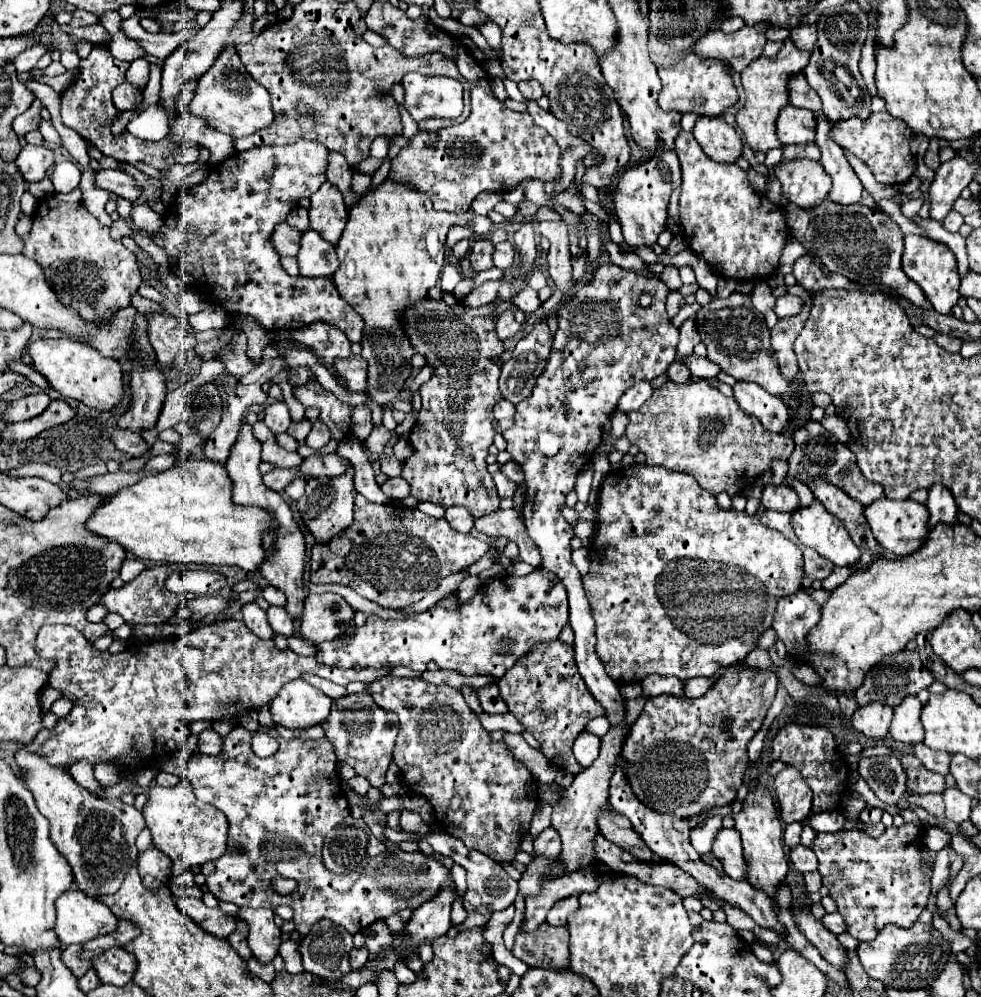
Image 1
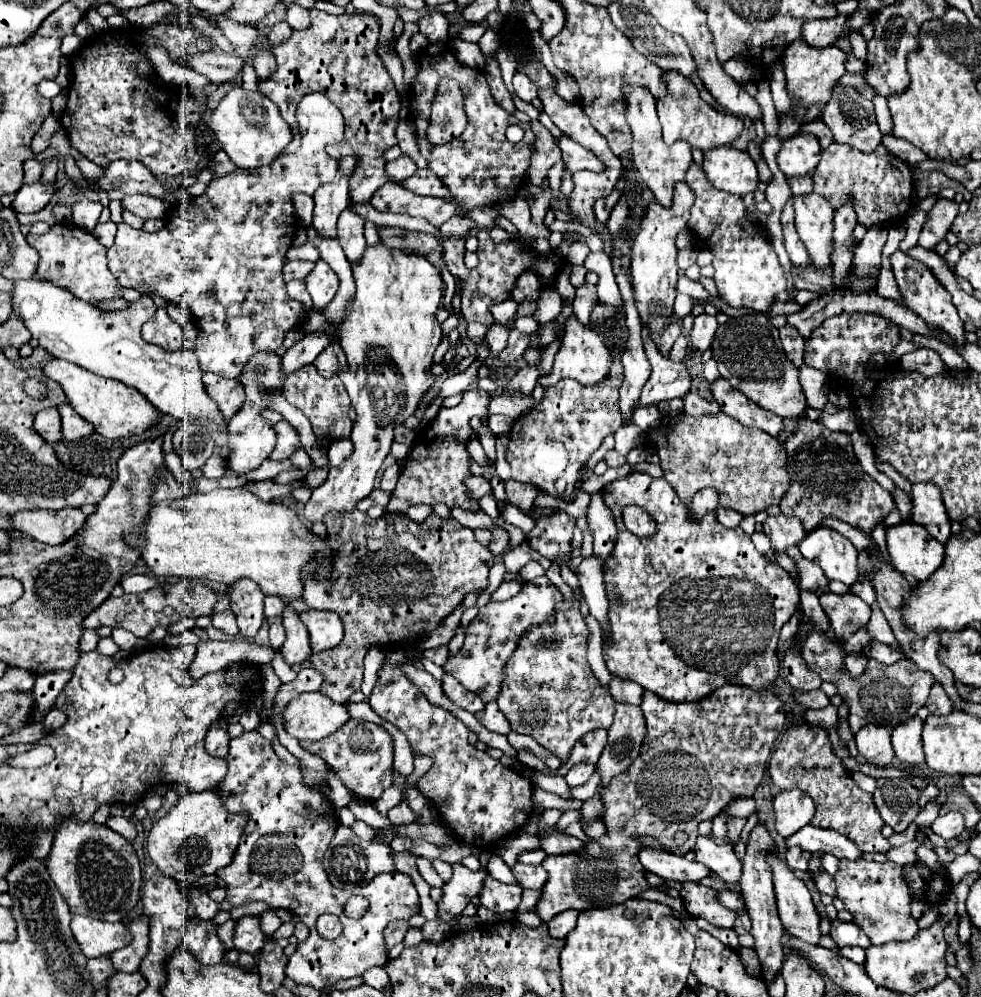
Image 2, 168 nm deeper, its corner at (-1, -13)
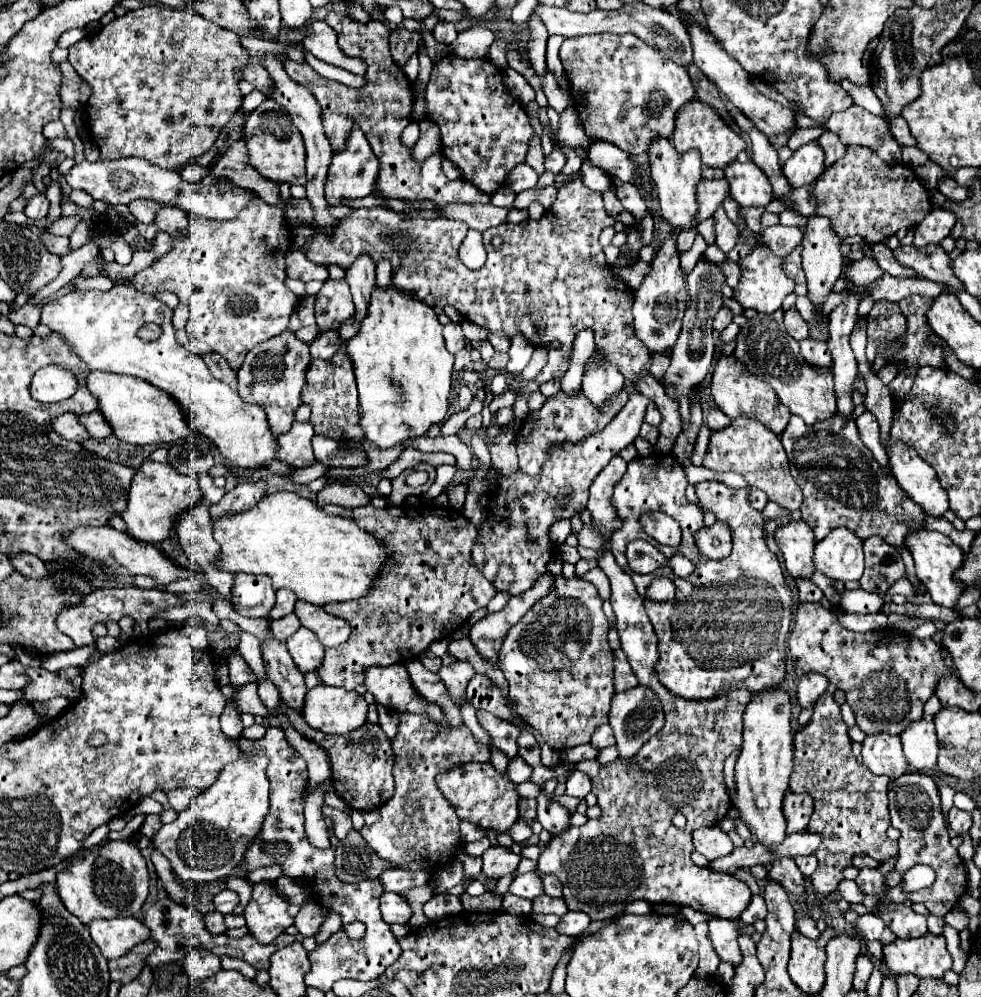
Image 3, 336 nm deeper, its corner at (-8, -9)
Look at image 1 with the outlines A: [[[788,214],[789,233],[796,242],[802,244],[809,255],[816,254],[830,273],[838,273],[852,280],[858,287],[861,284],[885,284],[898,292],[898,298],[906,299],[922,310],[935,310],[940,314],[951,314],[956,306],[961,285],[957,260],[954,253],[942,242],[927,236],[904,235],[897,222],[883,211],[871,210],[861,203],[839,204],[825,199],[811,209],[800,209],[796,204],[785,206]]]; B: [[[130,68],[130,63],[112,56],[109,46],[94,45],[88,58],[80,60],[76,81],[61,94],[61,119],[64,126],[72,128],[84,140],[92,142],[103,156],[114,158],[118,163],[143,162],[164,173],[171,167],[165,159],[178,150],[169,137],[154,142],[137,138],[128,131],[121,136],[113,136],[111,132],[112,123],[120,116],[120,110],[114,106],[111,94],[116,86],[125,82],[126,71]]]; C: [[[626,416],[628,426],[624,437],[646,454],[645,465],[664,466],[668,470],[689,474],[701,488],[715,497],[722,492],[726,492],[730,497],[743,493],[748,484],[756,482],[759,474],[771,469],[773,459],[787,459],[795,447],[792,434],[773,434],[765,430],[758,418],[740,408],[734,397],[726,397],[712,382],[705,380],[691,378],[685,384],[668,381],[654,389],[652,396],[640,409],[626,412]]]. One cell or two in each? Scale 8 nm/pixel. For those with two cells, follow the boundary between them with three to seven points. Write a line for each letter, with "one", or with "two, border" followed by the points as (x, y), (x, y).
A: two, border (905, 235), (900, 256), (901, 268), (905, 275), (923, 291), (933, 308)
B: one
C: one

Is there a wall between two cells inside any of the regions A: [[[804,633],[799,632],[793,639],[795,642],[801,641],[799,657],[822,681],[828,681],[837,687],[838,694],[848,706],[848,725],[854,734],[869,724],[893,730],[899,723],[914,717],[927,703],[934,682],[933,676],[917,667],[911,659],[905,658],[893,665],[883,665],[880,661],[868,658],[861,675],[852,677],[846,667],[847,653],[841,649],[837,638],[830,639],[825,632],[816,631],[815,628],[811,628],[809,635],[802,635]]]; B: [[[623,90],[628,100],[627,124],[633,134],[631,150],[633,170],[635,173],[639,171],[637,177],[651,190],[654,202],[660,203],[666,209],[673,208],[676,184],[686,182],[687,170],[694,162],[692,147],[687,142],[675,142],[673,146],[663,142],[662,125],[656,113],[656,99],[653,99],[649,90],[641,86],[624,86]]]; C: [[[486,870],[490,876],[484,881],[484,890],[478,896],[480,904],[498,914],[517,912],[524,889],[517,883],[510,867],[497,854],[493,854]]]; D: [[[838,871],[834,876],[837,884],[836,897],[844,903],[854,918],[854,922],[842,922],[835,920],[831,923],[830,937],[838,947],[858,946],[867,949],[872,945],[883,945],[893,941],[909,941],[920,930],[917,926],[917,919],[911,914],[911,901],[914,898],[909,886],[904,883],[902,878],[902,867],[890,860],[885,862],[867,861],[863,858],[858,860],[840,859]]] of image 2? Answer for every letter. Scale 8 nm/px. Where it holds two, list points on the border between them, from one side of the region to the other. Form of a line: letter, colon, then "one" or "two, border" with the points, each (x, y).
A: one
B: one
C: two, border (490, 876), (508, 884), (515, 883), (518, 885)
D: two, border (854, 921), (864, 933), (872, 944)

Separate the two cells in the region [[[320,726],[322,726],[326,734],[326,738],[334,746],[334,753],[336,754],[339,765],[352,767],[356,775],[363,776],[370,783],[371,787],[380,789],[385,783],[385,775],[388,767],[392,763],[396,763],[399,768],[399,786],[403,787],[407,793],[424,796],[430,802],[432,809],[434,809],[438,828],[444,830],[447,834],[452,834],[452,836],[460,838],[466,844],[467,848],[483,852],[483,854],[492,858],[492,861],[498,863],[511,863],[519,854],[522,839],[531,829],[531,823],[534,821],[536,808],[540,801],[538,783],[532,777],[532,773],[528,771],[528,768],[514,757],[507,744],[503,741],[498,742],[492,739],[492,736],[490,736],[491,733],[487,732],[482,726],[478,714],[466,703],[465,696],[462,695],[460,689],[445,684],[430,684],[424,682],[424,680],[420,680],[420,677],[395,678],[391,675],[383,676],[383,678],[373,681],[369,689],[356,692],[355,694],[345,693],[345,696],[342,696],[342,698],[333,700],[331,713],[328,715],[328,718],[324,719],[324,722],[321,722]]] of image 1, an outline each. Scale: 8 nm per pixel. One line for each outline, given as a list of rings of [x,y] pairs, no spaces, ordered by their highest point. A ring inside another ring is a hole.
[[[391,675],[383,676],[383,678],[376,679],[370,685],[369,692],[372,693],[372,698],[378,706],[388,710],[389,712],[396,713],[400,722],[400,729],[397,734],[395,747],[393,750],[393,763],[396,763],[399,768],[399,786],[403,787],[407,793],[414,795],[424,796],[434,809],[436,824],[438,828],[444,830],[447,834],[452,834],[456,838],[460,838],[467,848],[476,849],[483,854],[488,855],[495,862],[512,862],[519,854],[520,845],[522,839],[529,833],[531,829],[531,823],[534,821],[536,808],[540,801],[538,783],[535,778],[532,777],[532,773],[528,771],[528,768],[517,760],[512,754],[508,745],[503,741],[496,741],[490,736],[490,732],[487,732],[482,726],[478,714],[475,710],[472,710],[466,703],[465,696],[462,695],[460,689],[447,686],[445,684],[434,685],[424,680],[420,680],[420,677],[411,678],[398,678]]]
[[[365,689],[355,694],[345,693],[342,698],[333,700],[331,713],[320,726],[334,746],[339,765],[352,767],[356,775],[363,776],[371,787],[380,789],[384,785],[386,771],[393,763],[393,750],[400,729],[396,713],[378,706],[369,689]]]

